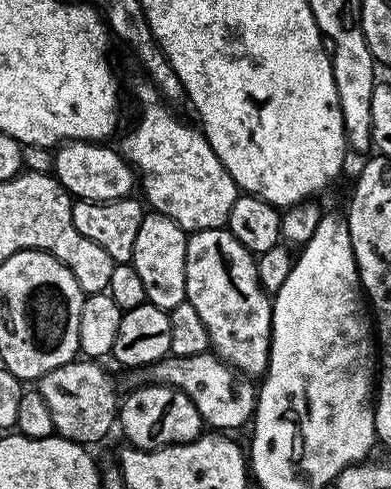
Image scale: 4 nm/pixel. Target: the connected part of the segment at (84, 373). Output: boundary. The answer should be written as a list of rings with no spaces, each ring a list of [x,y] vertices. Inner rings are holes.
[[[75,360],[60,368],[52,368],[52,372],[48,372],[42,378],[37,379],[36,388],[40,392],[40,396],[44,396],[44,401],[48,403],[54,433],[57,437],[67,438],[73,442],[91,444],[90,442],[100,441],[113,426],[115,429],[120,409],[120,393],[118,394],[113,380],[110,379],[109,372],[102,365],[103,363],[98,360]]]

